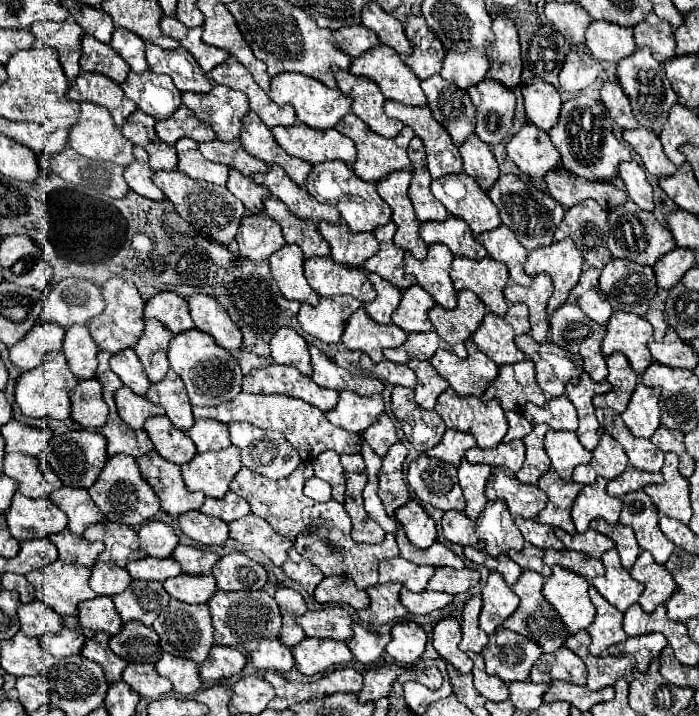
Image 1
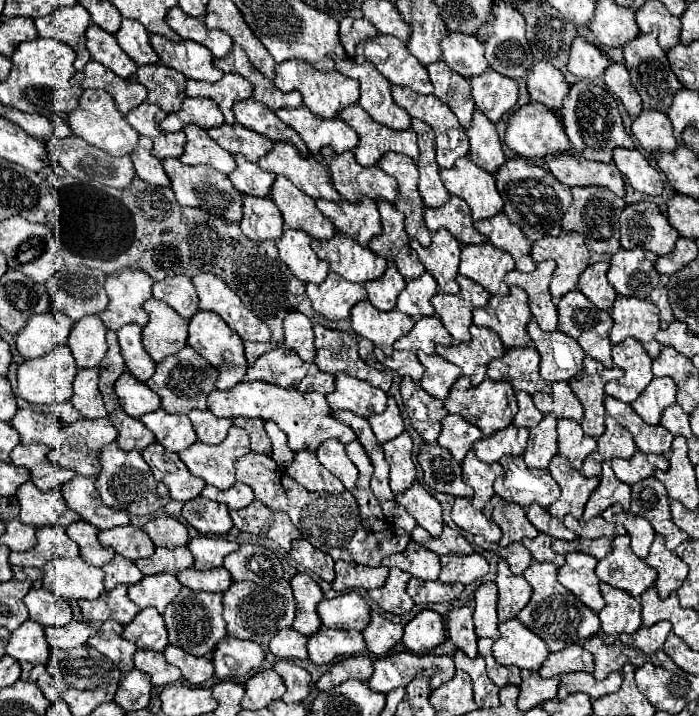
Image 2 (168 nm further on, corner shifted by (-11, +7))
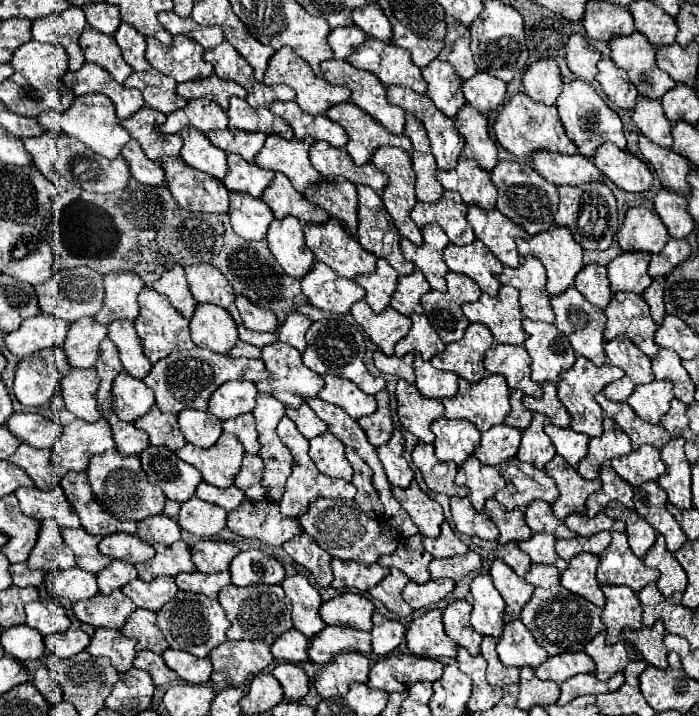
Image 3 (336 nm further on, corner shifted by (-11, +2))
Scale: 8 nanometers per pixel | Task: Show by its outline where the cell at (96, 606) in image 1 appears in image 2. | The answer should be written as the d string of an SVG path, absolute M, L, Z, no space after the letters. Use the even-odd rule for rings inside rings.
M117 585L111 591L103 591L97 599L87 601L81 599L79 601L81 613L87 621L99 623L99 621L107 621L113 619L121 625L127 625L135 619L135 615L141 611L129 597L127 597L127 587L125 585Z

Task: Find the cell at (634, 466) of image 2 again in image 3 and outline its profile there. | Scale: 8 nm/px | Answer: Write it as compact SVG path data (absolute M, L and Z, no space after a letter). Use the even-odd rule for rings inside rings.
M643 446L641 450L633 450L629 456L613 458L611 466L631 486L657 480L665 472L665 464L661 462L659 450L655 446Z

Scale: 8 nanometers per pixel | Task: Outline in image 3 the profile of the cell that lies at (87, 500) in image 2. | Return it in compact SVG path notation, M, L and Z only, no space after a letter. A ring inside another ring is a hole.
M67 472L65 478L61 480L61 486L67 494L69 504L77 512L81 526L89 534L97 536L109 536L113 532L137 532L137 522L135 520L117 520L111 514L107 514L91 494L91 486L87 480L85 472Z

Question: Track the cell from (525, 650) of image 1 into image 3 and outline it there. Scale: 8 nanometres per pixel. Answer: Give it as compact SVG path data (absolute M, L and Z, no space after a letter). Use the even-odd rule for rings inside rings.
M513 620L505 626L497 644L497 654L505 666L515 668L529 666L535 670L547 660L547 652L535 642L521 620Z

